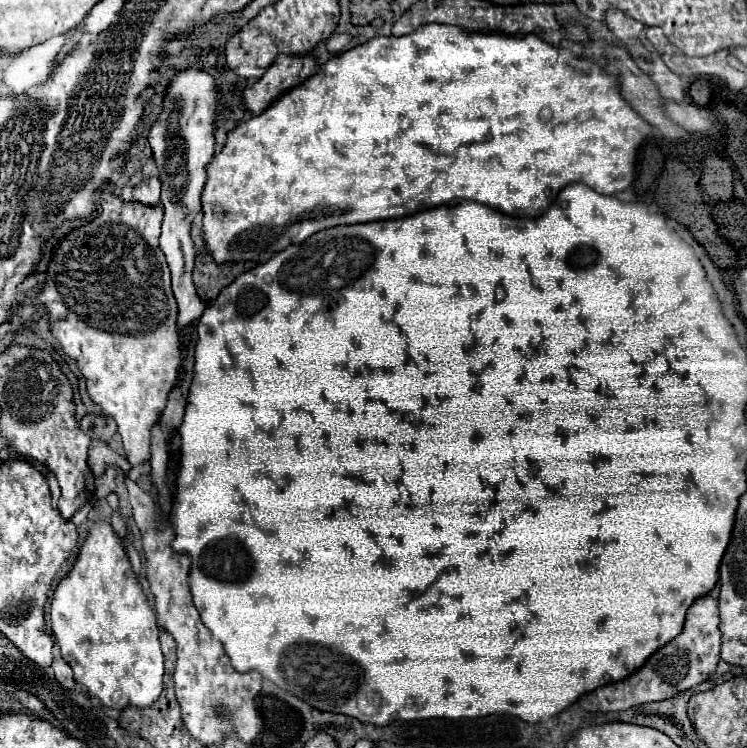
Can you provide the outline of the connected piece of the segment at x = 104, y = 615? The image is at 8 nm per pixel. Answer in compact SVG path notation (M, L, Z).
M95 522L77 552L71 572L59 582L51 606L51 630L59 642L61 656L75 672L75 682L93 698L109 708L151 706L163 688L163 654L159 648L159 628L155 612L149 606L141 584L121 546L121 538L109 522Z

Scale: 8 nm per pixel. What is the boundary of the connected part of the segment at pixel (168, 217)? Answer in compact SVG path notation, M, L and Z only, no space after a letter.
M197 66L179 72L167 90L165 108L149 132L149 144L153 148L153 156L161 172L159 180L163 184L161 204L165 216L163 216L163 232L161 232L159 246L171 270L171 286L179 306L179 318L177 318L179 328L197 320L205 310L205 302L197 296L191 280L193 260L195 260L191 224L195 214L201 212L201 190L207 182L207 164L213 160L215 100L217 100L217 92L215 92L213 76L199 70Z

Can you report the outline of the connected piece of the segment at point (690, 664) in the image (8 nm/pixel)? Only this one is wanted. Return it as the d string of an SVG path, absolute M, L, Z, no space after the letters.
M703 596L689 608L681 634L673 638L665 648L657 650L641 670L637 670L625 682L607 684L591 694L585 694L579 700L579 706L589 712L621 712L637 704L673 698L675 694L705 682L715 672L719 662L719 650L721 650L721 634L719 634L717 600L711 596Z

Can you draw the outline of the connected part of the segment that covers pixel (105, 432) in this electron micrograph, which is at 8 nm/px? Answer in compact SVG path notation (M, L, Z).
M87 414L81 420L81 430L91 438L91 440L101 440L105 444L111 442L113 434L117 432L115 420L111 420L109 416L103 414Z

